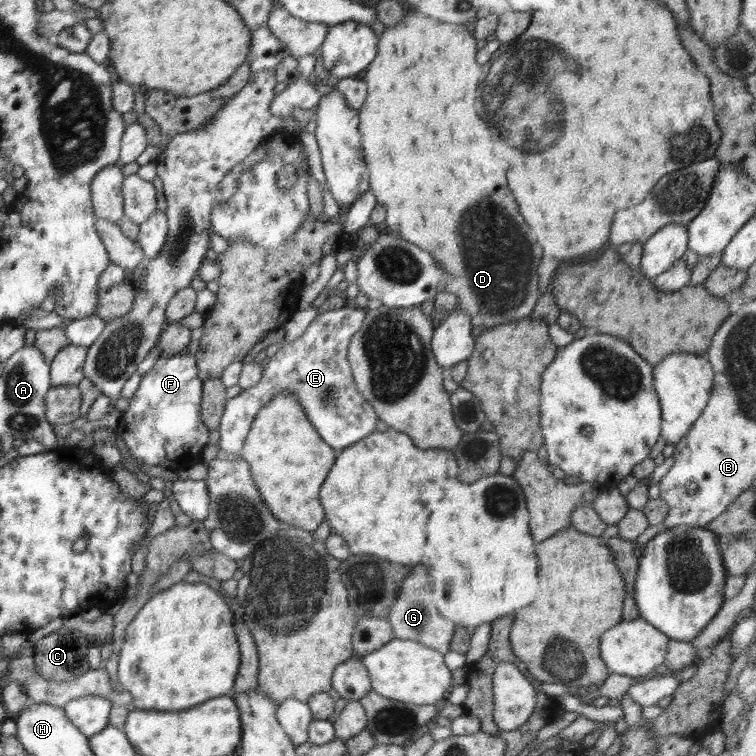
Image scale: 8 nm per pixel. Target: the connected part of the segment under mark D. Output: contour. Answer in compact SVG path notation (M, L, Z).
M408 14L404 22L399 22L396 27L385 28L379 35L377 55L368 65L360 77L367 84L367 97L359 112L359 131L361 132L362 148L365 154L364 160L369 172L369 188L377 198L377 204L386 210L385 230L397 234L402 239L430 252L436 259L436 263L446 273L444 282L441 283L442 293L454 293L458 300L457 310L464 310L471 316L472 326L484 326L484 328L496 328L501 324L516 322L529 318L540 296L538 287L538 264L542 258L542 248L536 242L536 236L532 234L530 226L524 222L524 218L518 212L518 204L514 202L512 192L506 184L506 166L504 164L492 164L492 140L488 134L488 126L478 118L474 110L476 90L482 78L480 66L476 64L477 40L468 32L464 24L442 24L438 20L422 18L418 14Z

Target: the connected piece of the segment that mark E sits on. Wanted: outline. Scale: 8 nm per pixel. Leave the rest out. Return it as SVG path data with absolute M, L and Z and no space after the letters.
M344 307L317 314L302 336L281 344L260 380L254 386L242 389L226 403L220 419L218 448L228 454L240 452L254 417L280 391L296 397L322 440L337 452L376 431L379 418L355 387L347 359L351 338L362 326L366 313L367 309Z

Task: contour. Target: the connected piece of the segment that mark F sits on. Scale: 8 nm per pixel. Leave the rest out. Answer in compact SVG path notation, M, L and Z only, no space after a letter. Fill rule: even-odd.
M187 352L182 355L160 357L155 362L152 370L148 370L146 375L142 376L139 386L129 398L129 406L123 411L118 433L130 450L130 456L138 464L144 462L150 466L162 466L166 469L184 466L185 469L190 464L203 462L202 449L206 446L210 434L200 418L203 381L198 378L196 357Z

